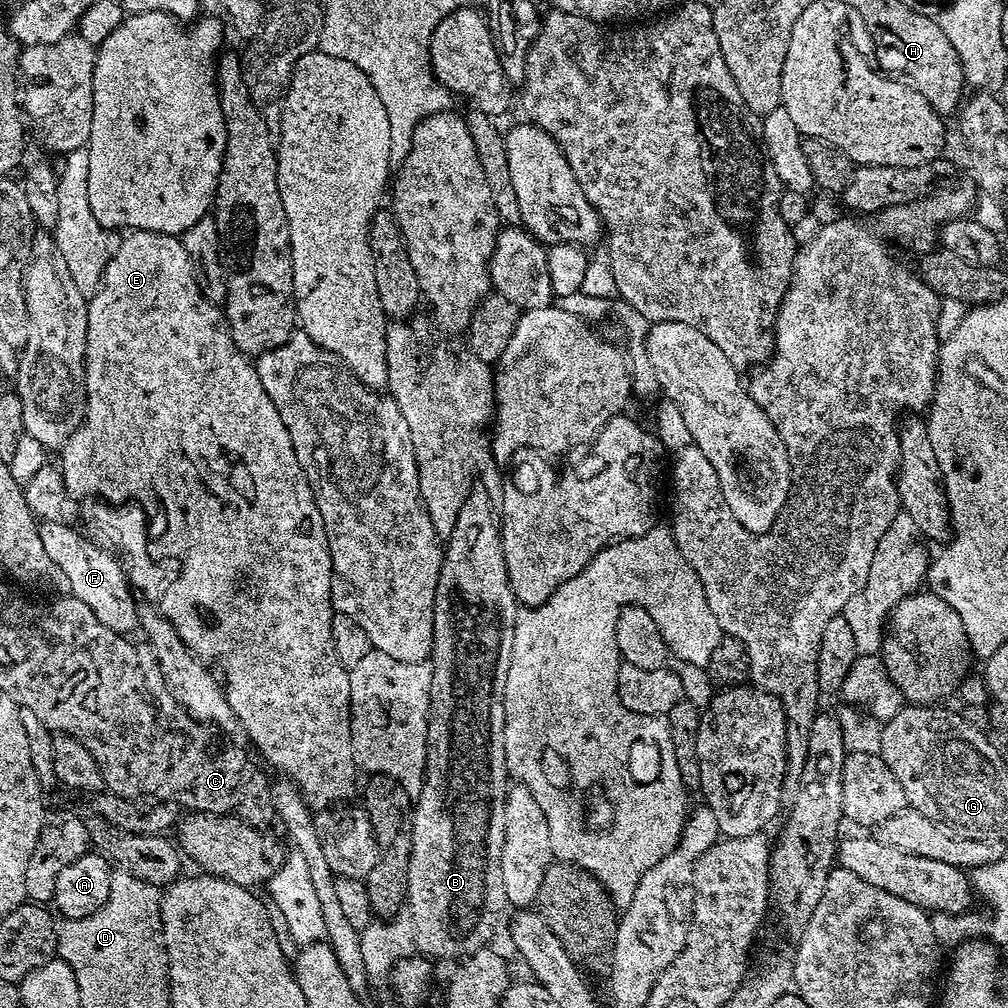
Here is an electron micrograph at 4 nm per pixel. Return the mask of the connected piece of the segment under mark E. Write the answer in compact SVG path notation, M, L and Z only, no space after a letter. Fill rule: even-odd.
M135 230L129 231L125 236L128 237L125 240L121 239L117 243L116 252L110 258L110 262L106 266L104 273L101 274L98 290L88 300L88 329L86 330L86 354L84 355L84 420L81 421L76 433L64 443L64 447L59 449L58 452L58 456L60 456L58 467L64 479L65 490L75 489L76 494L79 491L84 497L99 498L101 501L112 505L122 504L125 501L135 501L144 508L153 537L163 537L164 531L167 528L167 522L169 520L180 520L180 516L184 516L184 540L188 540L188 544L184 544L184 548L188 548L188 552L184 552L184 562L178 566L180 577L172 585L169 583L165 587L164 596L158 601L160 615L166 617L176 627L178 638L191 650L192 655L197 656L205 662L211 662L213 665L216 663L220 667L218 676L222 681L224 697L230 702L230 710L234 710L237 725L242 729L242 732L244 728L245 734L252 739L253 746L264 755L265 761L263 760L263 763L265 765L273 764L280 771L280 774L283 774L291 783L295 784L300 789L300 796L307 802L309 808L313 810L331 809L333 806L339 805L336 804L339 800L344 800L351 794L352 787L356 784L358 769L355 760L352 758L352 711L350 710L349 669L344 668L342 662L338 662L338 654L334 654L334 638L332 637L332 617L334 613L332 610L332 595L330 594L332 559L330 558L322 514L318 514L316 499L312 497L312 487L302 470L302 466L298 462L296 451L290 442L290 434L282 422L282 414L278 414L274 402L270 402L270 394L266 394L266 390L258 378L255 363L249 357L245 356L244 353L240 352L238 346L234 346L234 338L227 330L223 311L217 305L210 303L198 290L198 282L194 278L194 270L190 266L190 258L186 258L183 239L180 236L167 236L161 232L138 232Z

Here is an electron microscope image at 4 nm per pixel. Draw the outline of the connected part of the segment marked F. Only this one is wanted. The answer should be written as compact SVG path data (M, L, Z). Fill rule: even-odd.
M45 520L39 523L39 537L46 554L62 570L62 574L66 575L66 586L72 596L85 602L104 626L109 626L120 635L129 635L139 627L140 608L136 606L133 589L121 563L116 556L113 557L94 543L80 540L79 534L64 523L62 520Z

